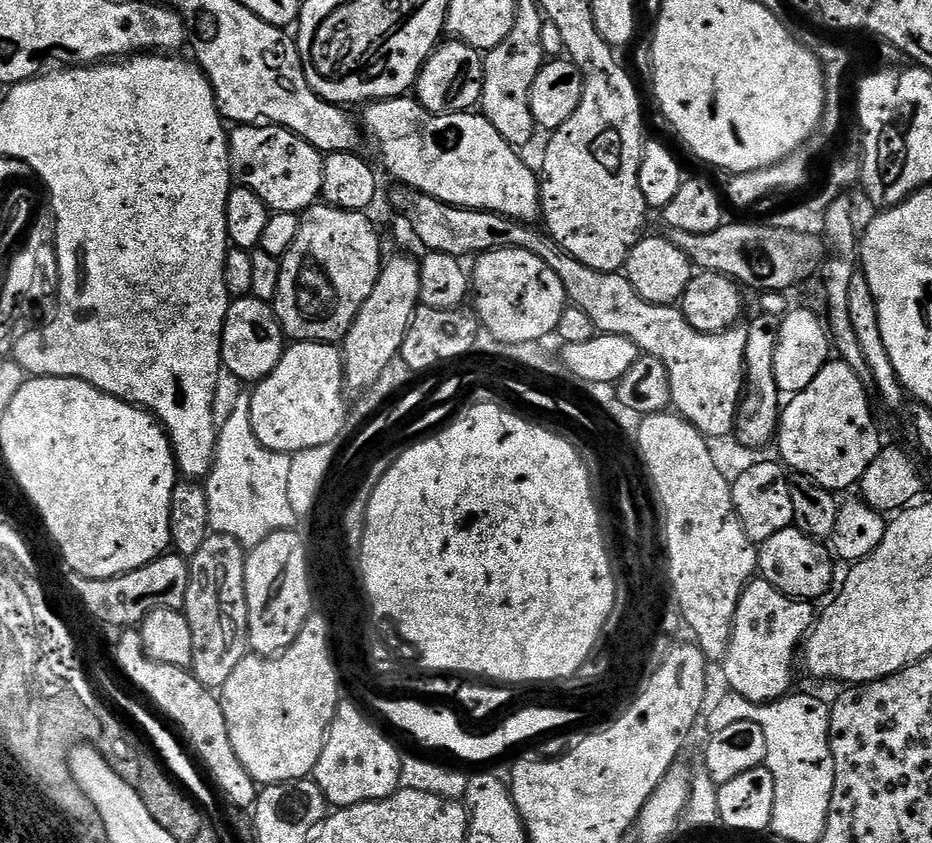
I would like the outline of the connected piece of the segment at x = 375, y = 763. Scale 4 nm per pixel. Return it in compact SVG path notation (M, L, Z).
M345 703L316 763L314 779L324 799L337 809L384 800L400 788L401 763L396 752Z

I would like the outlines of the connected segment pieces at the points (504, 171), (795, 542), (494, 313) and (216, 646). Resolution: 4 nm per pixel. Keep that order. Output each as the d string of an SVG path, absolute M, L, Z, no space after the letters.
M397 98L394 100L377 100L367 105L368 109L364 112L364 120L362 119L362 128L370 139L376 143L376 148L380 151L380 160L384 163L384 168L397 181L397 185L412 188L415 192L426 194L430 198L440 200L444 204L452 204L456 208L473 208L474 210L482 210L483 212L497 212L503 216L508 216L511 220L519 220L521 222L532 222L541 215L540 211L540 180L524 165L524 160L519 156L517 149L510 142L506 142L506 138L502 138L502 134L498 134L498 130L494 130L494 126L479 111L459 112L458 114L450 114L449 116L435 116L433 112L426 111L415 98Z
M795 526L778 530L774 538L770 538L758 548L759 575L766 582L770 582L770 586L794 600L816 602L819 596L829 595L828 587L832 584L832 560L834 561L833 553L821 541L802 534Z
M507 248L482 252L475 257L473 264L476 265L471 265L470 268L470 288L474 293L474 300L476 296L474 312L487 335L489 332L494 339L508 344L504 346L532 346L535 345L532 344L535 340L540 340L543 336L551 337L555 333L558 318L562 318L566 307L566 297L562 282L558 282L558 274L554 274L554 270L550 270L550 266L542 262L542 258L521 248Z
M213 532L190 558L190 582L182 609L190 622L192 635L191 672L202 686L213 690L224 687L238 662L249 655L248 607L246 606L246 549L234 538Z

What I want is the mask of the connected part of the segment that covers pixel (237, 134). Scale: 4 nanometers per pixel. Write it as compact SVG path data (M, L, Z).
M255 124L233 127L228 137L228 161L233 181L254 190L273 213L302 214L321 199L324 156L290 130Z

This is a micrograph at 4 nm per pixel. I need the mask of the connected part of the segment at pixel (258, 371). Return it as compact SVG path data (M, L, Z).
M249 294L229 303L220 358L223 367L235 374L241 382L265 380L274 370L274 366L278 366L285 347L284 330L280 327L280 320L269 301L256 300Z

